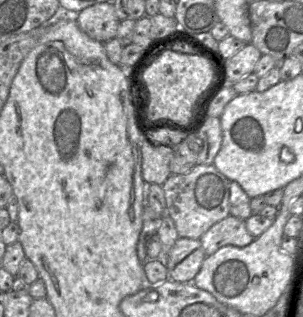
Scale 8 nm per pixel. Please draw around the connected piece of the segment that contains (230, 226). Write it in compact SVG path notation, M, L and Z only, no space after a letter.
M228 215L212 225L199 239L205 255L209 256L226 245L249 245L254 237L248 232L245 220Z

